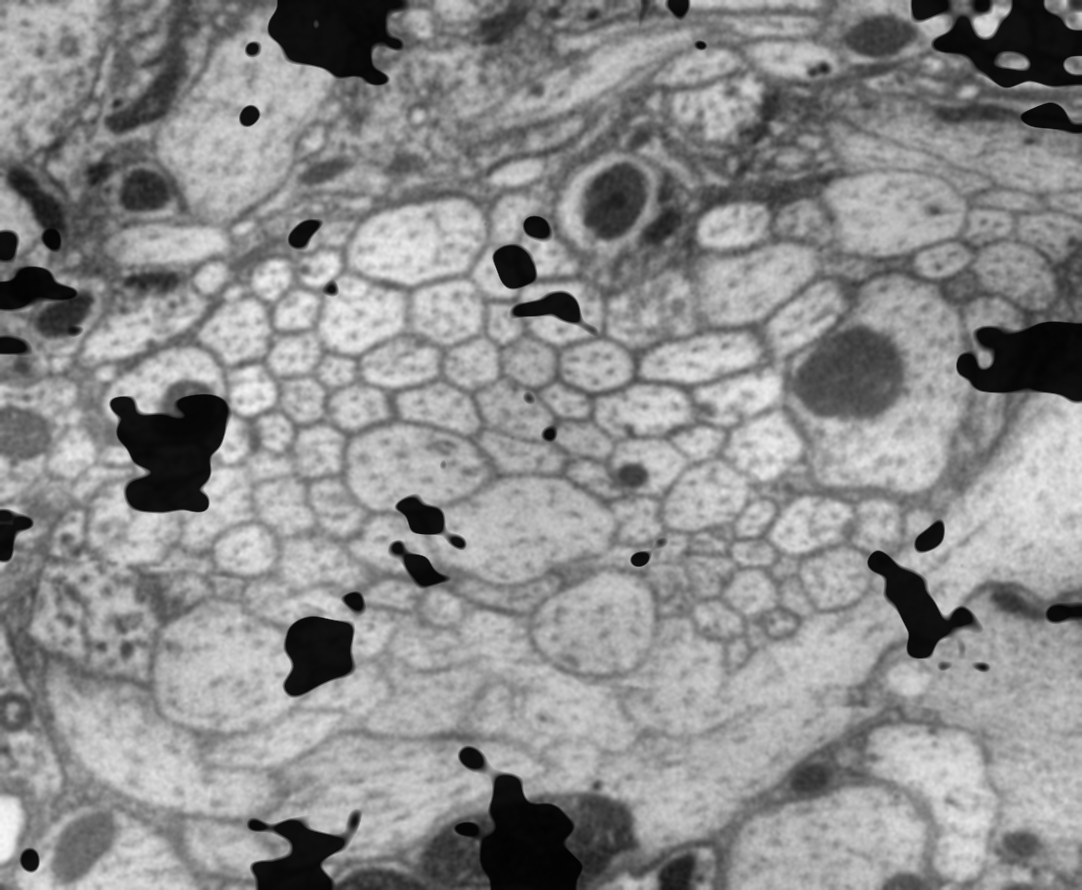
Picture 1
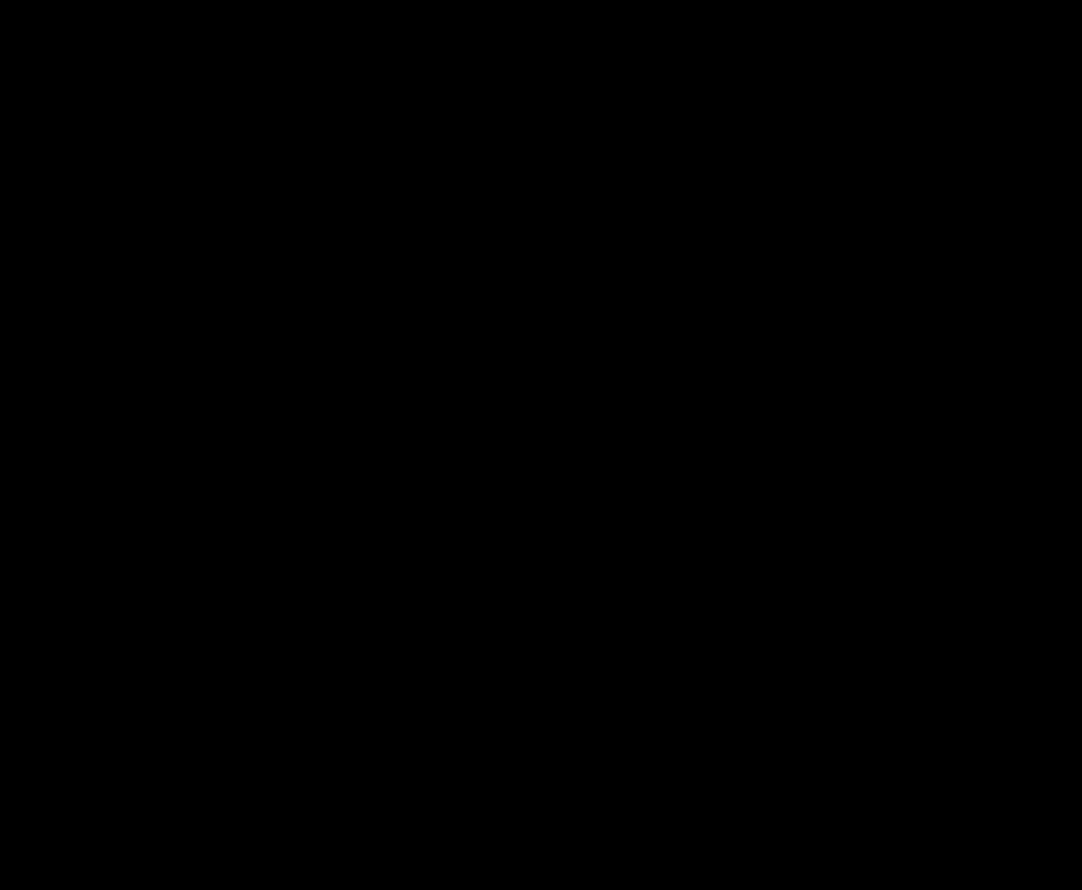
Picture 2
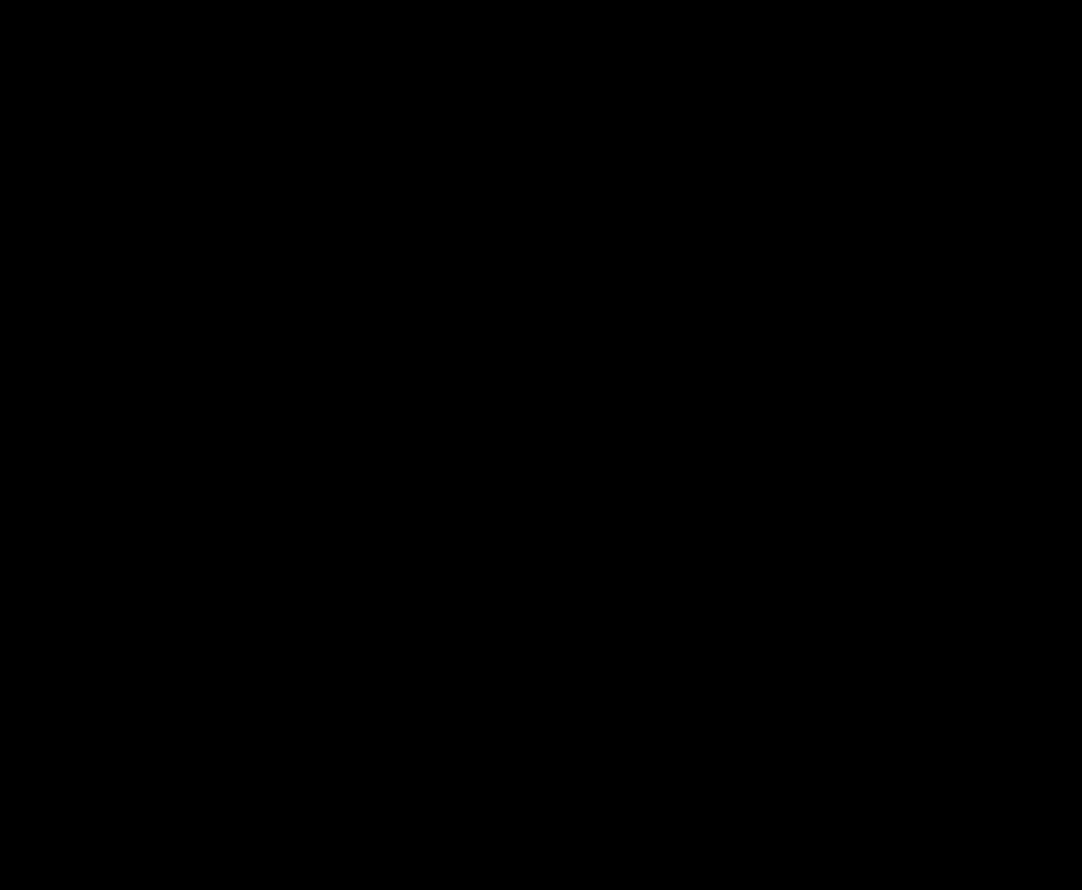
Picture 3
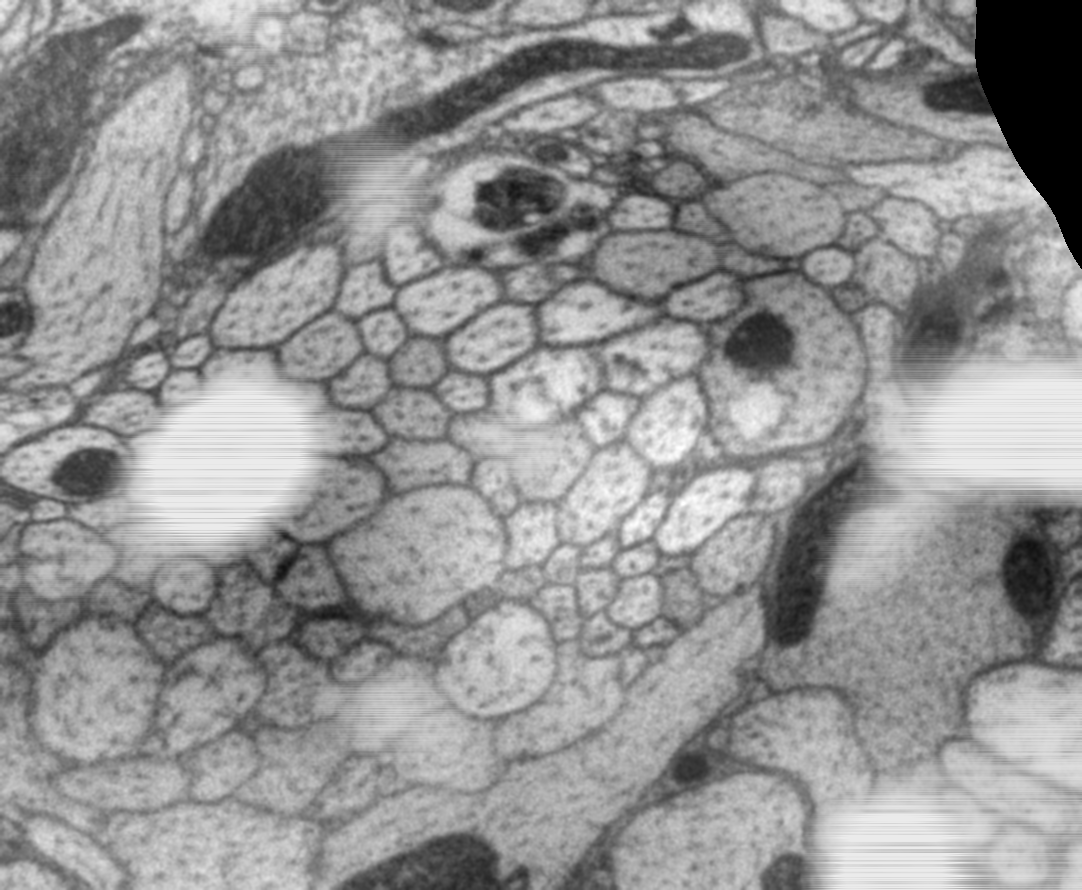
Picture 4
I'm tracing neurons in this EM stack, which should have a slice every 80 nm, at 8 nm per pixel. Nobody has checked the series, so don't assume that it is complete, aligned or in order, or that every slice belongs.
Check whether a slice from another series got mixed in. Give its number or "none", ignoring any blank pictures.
none

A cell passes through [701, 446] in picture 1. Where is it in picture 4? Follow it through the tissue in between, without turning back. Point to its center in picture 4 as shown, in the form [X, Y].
[606, 418]

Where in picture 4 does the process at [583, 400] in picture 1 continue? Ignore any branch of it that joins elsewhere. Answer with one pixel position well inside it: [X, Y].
[461, 392]

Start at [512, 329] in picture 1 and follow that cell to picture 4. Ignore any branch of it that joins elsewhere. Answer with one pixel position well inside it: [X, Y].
[384, 334]

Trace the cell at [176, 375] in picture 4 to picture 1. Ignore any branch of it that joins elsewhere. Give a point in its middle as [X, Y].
[299, 310]

